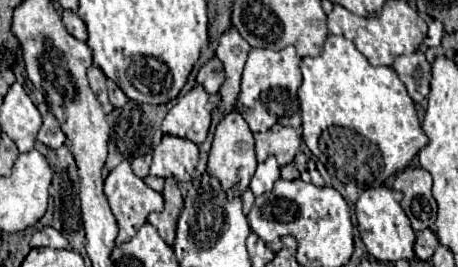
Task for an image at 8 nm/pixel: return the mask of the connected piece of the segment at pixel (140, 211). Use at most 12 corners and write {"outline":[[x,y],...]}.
{"outline":[[121,162],[105,178],[119,224],[115,244],[129,242],[163,196]]}

